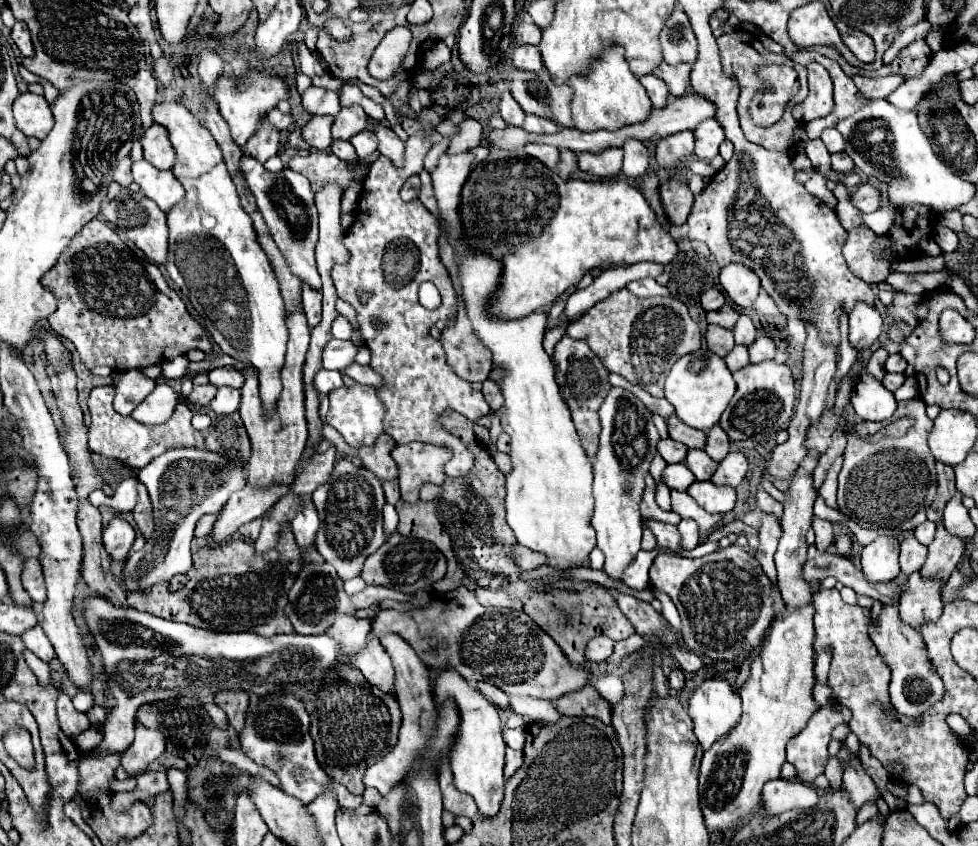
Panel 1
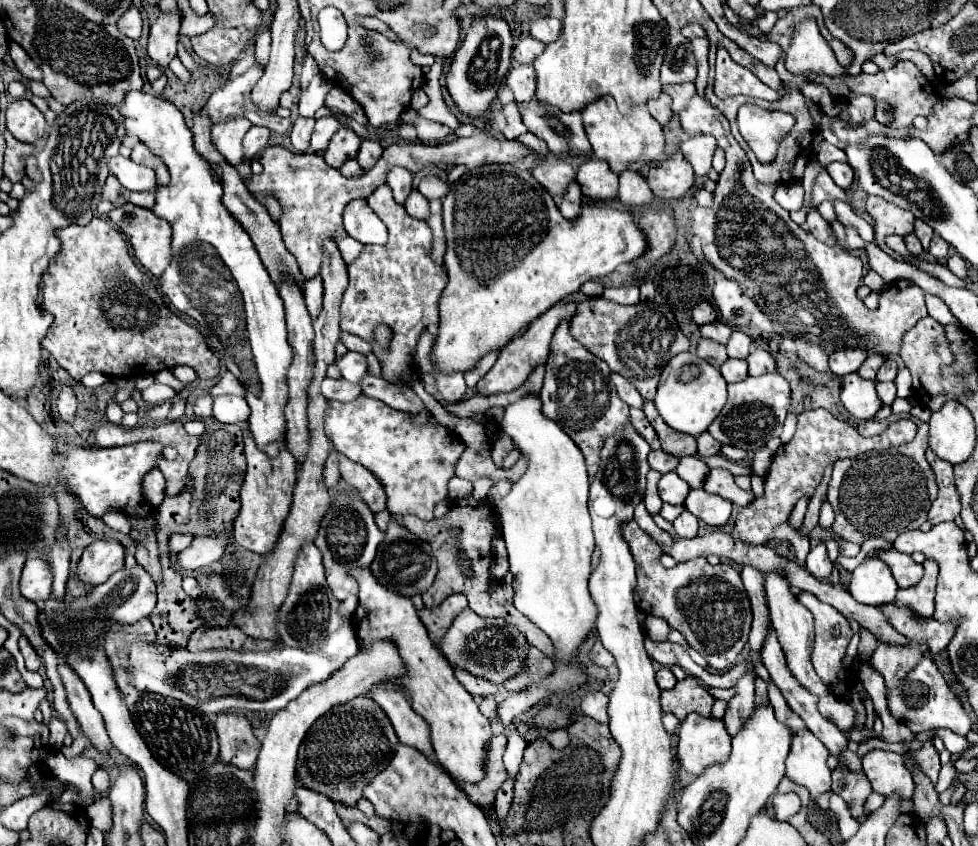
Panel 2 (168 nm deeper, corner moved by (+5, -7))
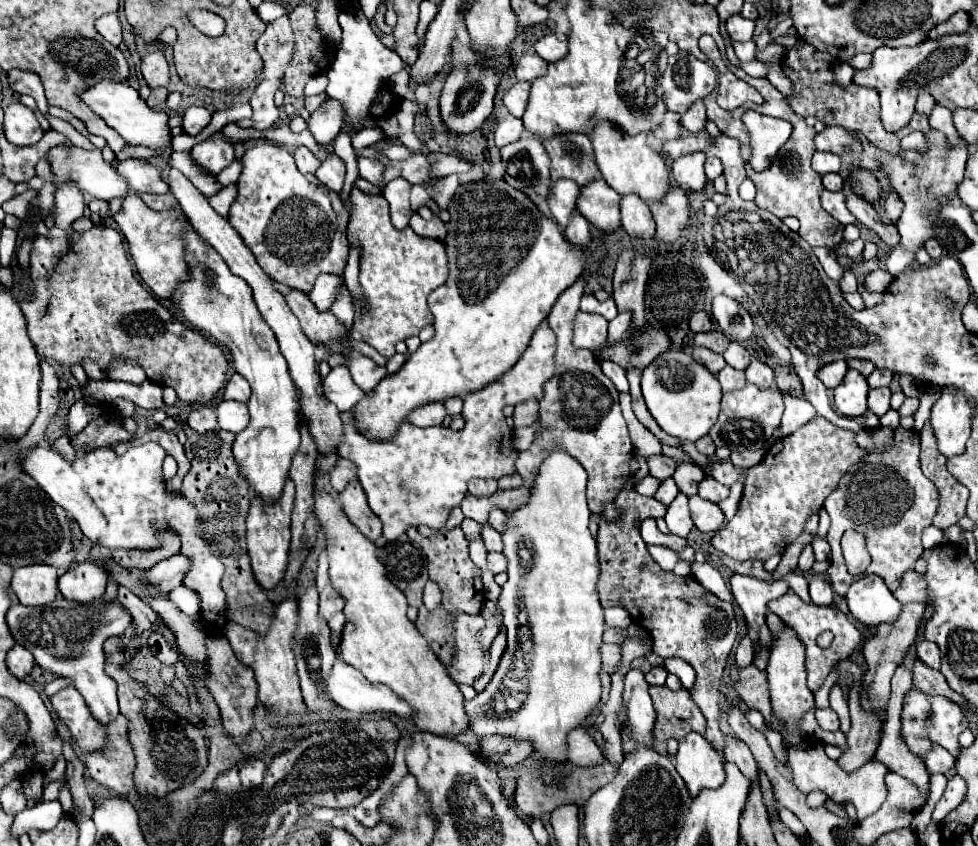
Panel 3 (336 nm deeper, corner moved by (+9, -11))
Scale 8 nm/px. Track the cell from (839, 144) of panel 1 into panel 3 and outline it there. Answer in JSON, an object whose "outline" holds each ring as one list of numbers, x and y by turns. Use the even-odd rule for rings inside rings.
{"outline":[[815,152,813,154,813,168,823,176,829,172,839,172,841,170,841,158,831,154,831,152]]}

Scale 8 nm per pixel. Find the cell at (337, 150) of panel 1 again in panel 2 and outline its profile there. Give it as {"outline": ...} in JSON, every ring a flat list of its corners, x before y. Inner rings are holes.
{"outline":[[347,160,339,172,341,172,343,176,347,176,347,178,353,178,353,176,363,176,363,174,365,174,365,170,357,164,357,160]]}

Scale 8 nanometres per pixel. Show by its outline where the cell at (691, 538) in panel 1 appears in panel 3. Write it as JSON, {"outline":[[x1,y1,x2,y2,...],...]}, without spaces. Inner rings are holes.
{"outline":[[679,494,671,502,671,506,667,508,667,514,665,514,665,522,671,530,671,534,681,536,681,538,689,536,689,532,693,530,693,520,689,516,689,506,687,506,687,496,685,494]]}

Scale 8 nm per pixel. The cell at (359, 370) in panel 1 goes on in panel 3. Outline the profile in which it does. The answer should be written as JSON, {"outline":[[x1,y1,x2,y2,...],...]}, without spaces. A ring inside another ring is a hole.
{"outline":[[429,402,423,408,415,408,411,410,411,414,407,416,407,422,415,424,415,426,439,426,443,424,445,418,445,406,441,402]]}

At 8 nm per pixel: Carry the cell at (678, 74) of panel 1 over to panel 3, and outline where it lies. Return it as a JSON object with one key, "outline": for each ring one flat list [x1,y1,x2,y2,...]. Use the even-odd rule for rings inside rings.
{"outline":[[693,102,687,112,681,114,681,126,685,130,691,130,691,132,699,132,699,130,705,130,705,106,703,102]]}

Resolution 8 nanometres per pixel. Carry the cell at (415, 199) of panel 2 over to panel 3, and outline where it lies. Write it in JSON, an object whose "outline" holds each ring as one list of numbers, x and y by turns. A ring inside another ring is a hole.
{"outline":[[413,212,409,226,415,230,415,234,425,236,425,238,443,240,443,238,445,238,445,234,447,234,445,222,443,222,439,216,435,216,435,214,433,214,429,220,425,220,425,218,421,218,417,212]]}

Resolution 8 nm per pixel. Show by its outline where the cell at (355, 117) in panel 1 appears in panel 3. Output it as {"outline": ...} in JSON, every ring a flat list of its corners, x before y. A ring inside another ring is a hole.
{"outline":[[329,150,329,158,321,162,315,176,327,188,331,188,335,192,341,192,343,180,345,180,345,162,337,154,333,154,333,150]]}

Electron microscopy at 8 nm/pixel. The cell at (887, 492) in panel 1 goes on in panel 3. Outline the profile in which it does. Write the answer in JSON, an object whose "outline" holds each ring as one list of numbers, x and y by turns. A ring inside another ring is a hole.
{"outline":[[875,428,875,430,859,430,855,434,855,440,859,446,871,450,859,464,857,468,853,466,847,474,843,474,839,486,825,498,823,508,831,516,831,528,827,534,827,540,831,544,831,568,827,570,829,574,829,584,833,590,841,596,845,596,847,588,855,582,855,576,847,572,845,558,841,552,841,536,845,530,855,530,861,532,867,540,867,550,871,554,871,564,865,574,877,574,885,580,889,590,893,592,899,586,899,580,903,572,913,570,915,560,921,556,923,546,921,546,921,532,925,526,931,526,931,520,935,516,937,504,939,504,939,492,935,484,921,472,919,466,919,434,915,430,907,428]]}

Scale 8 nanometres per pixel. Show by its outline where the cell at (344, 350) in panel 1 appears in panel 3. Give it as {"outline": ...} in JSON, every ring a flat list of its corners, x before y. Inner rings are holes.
{"outline":[[353,356,353,358,349,358,347,368,349,368,349,372,351,372,353,382,355,382,363,392,373,390,373,388,387,376,385,366,377,366,377,364,375,364,371,358,367,358,367,356]]}

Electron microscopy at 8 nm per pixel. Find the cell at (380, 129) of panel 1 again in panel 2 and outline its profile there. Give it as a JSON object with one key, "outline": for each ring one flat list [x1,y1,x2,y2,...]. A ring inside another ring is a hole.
{"outline":[[395,166,395,168,389,170,387,184,391,186,393,198,395,198,397,204,403,204,407,200,409,192,411,192,411,180,413,180,413,176,411,176,409,170,403,170,399,166]]}

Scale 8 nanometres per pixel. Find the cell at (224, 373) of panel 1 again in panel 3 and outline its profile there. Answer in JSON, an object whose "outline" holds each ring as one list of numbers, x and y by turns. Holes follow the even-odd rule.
{"outline":[[233,374,223,390,223,400,237,400,237,402,247,402,251,396,251,388,247,380,239,374]]}

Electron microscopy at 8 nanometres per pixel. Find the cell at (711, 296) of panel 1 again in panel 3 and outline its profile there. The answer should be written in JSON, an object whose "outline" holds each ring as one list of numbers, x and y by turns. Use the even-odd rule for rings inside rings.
{"outline":[[695,312,691,316,689,324,691,324,691,330,693,332,707,332,707,330,713,328,713,322,711,322,711,318,705,312]]}

